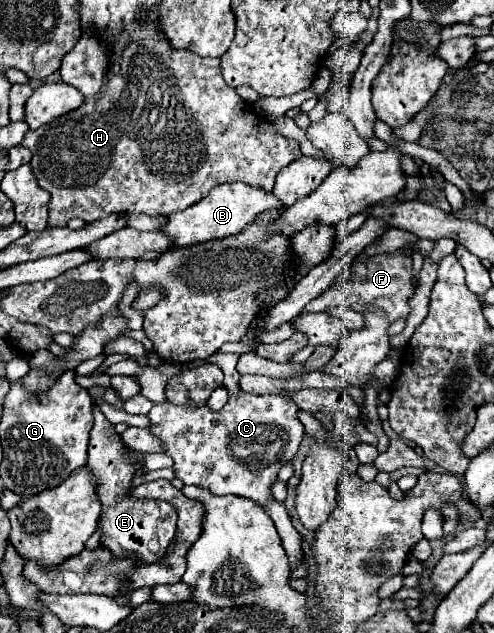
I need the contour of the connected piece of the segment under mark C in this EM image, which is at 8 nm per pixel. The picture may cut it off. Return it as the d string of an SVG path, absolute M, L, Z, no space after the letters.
M282 390L264 396L240 392L238 398L230 398L220 412L210 412L208 406L194 408L164 402L154 404L148 418L152 422L150 432L164 442L166 454L174 458L176 478L184 484L206 488L216 496L236 494L260 502L278 528L282 546L290 560L290 572L298 568L302 558L300 534L292 526L284 504L276 502L270 492L280 466L292 460L304 438L298 408L290 398L286 398L286 392Z

